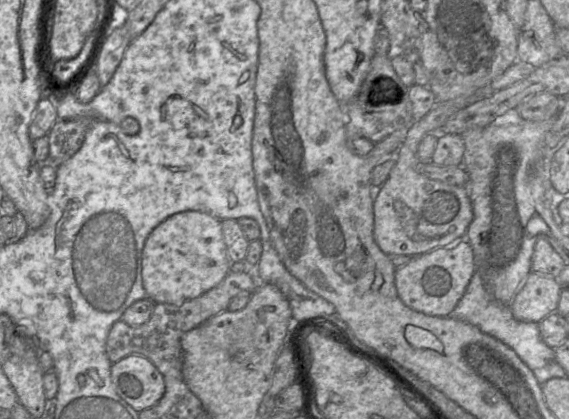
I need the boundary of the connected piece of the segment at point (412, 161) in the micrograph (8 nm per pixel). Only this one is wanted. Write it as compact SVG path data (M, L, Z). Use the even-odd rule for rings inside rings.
M516 61L502 74L494 78L488 85L476 90L473 94L462 96L453 100L436 102L433 108L419 120L414 120L410 125L406 137L395 154L395 164L390 171L386 181L380 188L375 188L375 199L373 201L374 212L374 239L379 248L388 256L411 255L418 256L436 248L442 248L451 241L465 235L468 226L473 219L472 204L465 187L446 184L444 182L430 179L417 170L420 163L417 156L417 148L421 139L429 133L438 133L444 123L457 111L491 96L494 92L513 85L527 77L535 69L529 63Z

